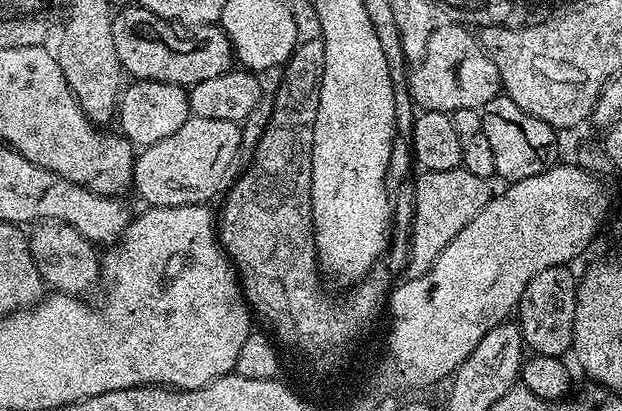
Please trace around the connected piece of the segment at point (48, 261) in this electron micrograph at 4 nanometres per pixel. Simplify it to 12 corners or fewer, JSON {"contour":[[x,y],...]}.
{"contour":[[36,222],[29,242],[48,288],[83,297],[100,252],[73,225]]}

